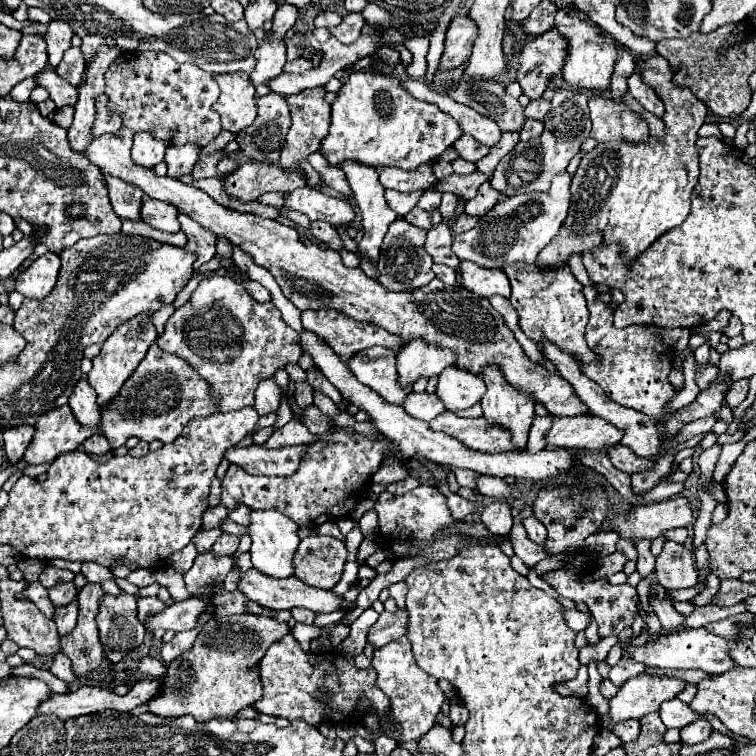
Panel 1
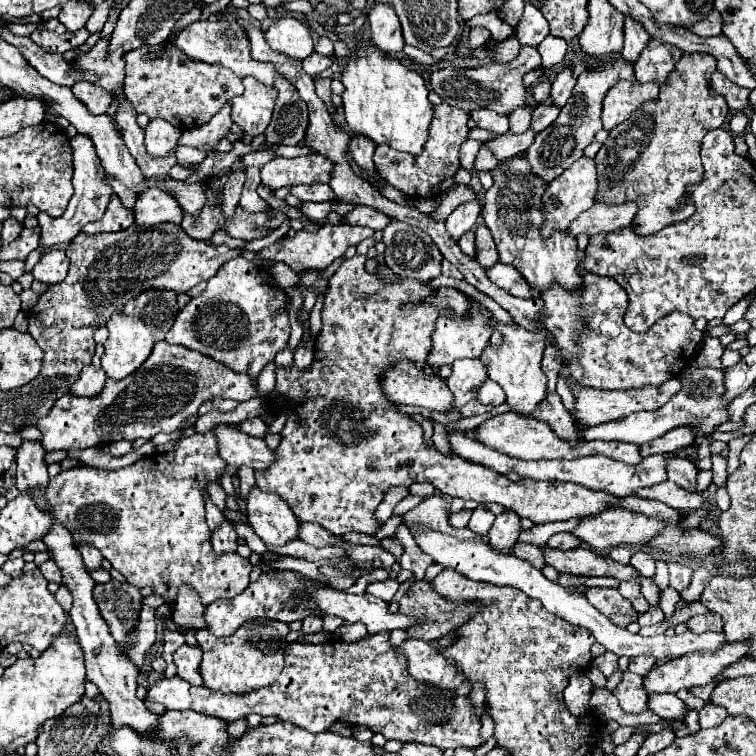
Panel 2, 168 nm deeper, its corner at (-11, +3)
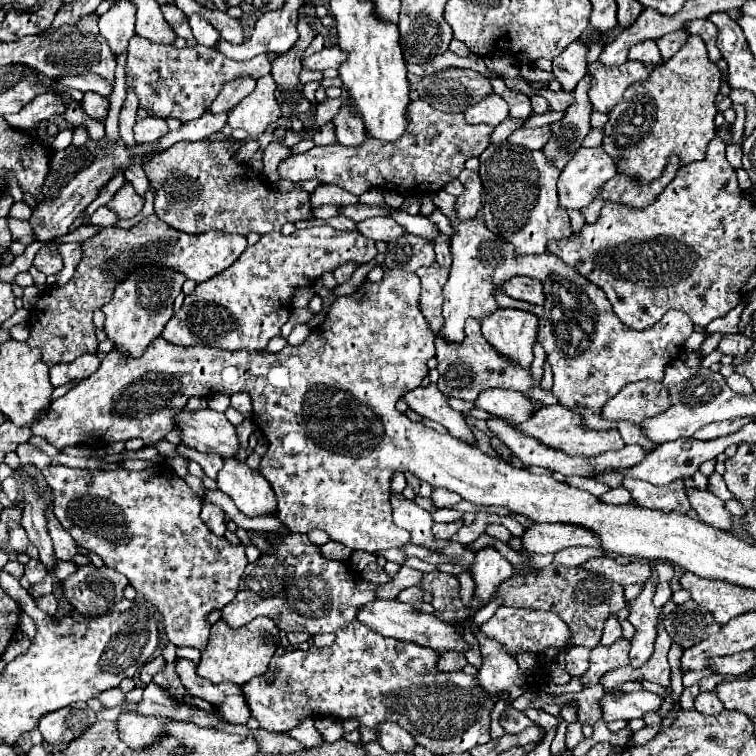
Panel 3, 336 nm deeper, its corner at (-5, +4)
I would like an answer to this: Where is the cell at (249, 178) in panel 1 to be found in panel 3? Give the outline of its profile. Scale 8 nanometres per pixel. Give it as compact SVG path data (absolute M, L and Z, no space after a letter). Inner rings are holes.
M423 99L411 101L409 105L409 127L397 143L385 143L367 137L365 143L357 147L341 147L341 143L313 147L301 155L291 155L279 163L277 173L281 179L307 181L317 179L321 183L335 183L353 195L363 195L371 187L381 187L387 191L399 191L401 195L415 195L417 199L433 197L449 181L457 179L465 169L469 157L479 157L489 145L493 127L489 125L469 125L463 113L443 113L433 109Z

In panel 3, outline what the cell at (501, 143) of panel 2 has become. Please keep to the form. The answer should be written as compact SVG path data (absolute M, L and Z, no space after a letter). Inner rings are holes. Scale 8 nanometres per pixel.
M535 127L535 129L517 129L509 135L511 145L521 145L527 149L541 149L545 145L545 139L549 139L549 127Z

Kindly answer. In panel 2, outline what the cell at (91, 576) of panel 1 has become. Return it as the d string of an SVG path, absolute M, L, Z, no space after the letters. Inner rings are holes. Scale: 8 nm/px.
M75 544L79 548L79 554L83 558L83 564L87 570L95 570L95 568L101 568L101 552L97 548L93 548L91 544Z

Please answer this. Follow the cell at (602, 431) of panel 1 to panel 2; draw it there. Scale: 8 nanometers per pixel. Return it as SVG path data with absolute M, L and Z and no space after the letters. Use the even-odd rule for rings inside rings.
M689 366L685 372L681 372L683 388L659 410L655 412L635 412L631 416L625 416L621 420L613 420L601 426L591 426L583 430L585 440L617 440L617 442L633 442L633 444L645 444L651 442L663 434L667 434L673 428L689 426L695 428L697 436L705 436L703 444L698 449L698 460L711 455L709 448L710 439L707 438L713 428L725 424L729 420L729 404L723 400L723 370L717 368L695 368Z

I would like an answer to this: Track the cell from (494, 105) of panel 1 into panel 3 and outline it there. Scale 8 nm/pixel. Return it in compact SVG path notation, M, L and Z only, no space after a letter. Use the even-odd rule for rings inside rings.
M445 69L423 77L417 93L439 111L463 113L467 107L489 97L491 83L473 69Z

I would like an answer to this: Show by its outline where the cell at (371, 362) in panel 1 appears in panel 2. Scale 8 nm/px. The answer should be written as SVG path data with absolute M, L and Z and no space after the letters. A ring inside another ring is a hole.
M407 360L387 370L387 376L383 376L383 390L393 404L409 404L429 412L445 414L453 404L453 394L441 378L435 374L427 376Z

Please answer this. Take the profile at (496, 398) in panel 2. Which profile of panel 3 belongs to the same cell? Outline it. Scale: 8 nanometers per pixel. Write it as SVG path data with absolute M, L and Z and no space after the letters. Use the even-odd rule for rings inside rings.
M485 389L475 399L475 405L493 415L499 415L501 419L517 423L525 421L527 415L533 415L533 405L529 399L513 389Z

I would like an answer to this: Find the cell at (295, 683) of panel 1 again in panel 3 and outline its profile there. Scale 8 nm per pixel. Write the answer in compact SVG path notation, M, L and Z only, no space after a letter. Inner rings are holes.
M351 621L349 627L345 627L345 631L339 631L339 633L335 633L335 635L337 635L337 637L335 637L335 643L333 643L331 647L323 647L323 649L309 647L307 651L303 651L303 649L293 649L293 651L289 651L289 653L285 653L285 655L281 655L281 657L273 657L265 675L261 675L261 677L257 677L257 679L251 679L249 683L239 685L239 689L241 689L241 693L243 693L245 701L247 701L247 705L249 705L251 713L253 713L253 717L259 721L259 725L261 725L263 729L267 729L267 731L279 731L279 733L289 733L291 729L297 727L297 723L301 723L301 721L307 719L307 717L313 717L313 715L335 715L335 717L339 717L339 719L343 719L343 721L347 721L347 719L357 719L357 721L359 721L359 727L373 729L375 733L379 733L379 725L381 725L381 723L387 723L387 721L397 723L397 725L401 725L405 731L409 731L409 733L417 739L419 745L423 745L425 749L433 751L435 755L443 755L443 753L467 753L467 751L471 751L475 745L483 745L483 743L491 741L491 735L489 735L491 709L493 709L495 701L499 699L499 695L497 695L497 697L487 697L485 691L481 689L477 677L465 675L463 671L461 671L461 673L453 673L453 675L439 673L439 671L437 671L437 651L433 651L433 649L429 649L429 647L415 645L415 643L403 643L403 641L397 641L397 639L393 639L393 637L377 635L375 631L371 631L369 627L365 627L365 625L361 625L361 623L357 623L357 621Z

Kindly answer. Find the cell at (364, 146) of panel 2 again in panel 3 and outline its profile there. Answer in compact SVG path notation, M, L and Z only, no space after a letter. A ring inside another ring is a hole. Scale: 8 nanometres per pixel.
M341 107L335 115L335 135L341 145L359 147L365 141L365 127L357 115L353 115L347 107Z

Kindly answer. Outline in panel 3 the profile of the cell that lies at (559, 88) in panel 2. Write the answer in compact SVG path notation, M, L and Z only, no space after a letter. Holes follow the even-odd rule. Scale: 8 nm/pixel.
M575 41L559 57L553 59L553 75L561 83L563 91L571 93L575 83L585 77L587 73L585 55L587 55L587 45L581 41Z

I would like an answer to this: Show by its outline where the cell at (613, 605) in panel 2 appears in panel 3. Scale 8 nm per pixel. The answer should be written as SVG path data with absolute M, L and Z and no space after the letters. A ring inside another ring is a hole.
M609 615L605 619L605 629L603 629L603 639L601 645L611 645L621 637L621 623L617 619L617 615Z

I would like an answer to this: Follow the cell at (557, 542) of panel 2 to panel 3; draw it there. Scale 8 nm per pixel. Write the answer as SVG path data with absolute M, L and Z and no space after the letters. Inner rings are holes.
M567 547L567 549L561 549L553 555L555 557L553 565L573 567L573 565L585 563L585 559L599 557L599 555L603 555L603 551L593 551L593 547Z

